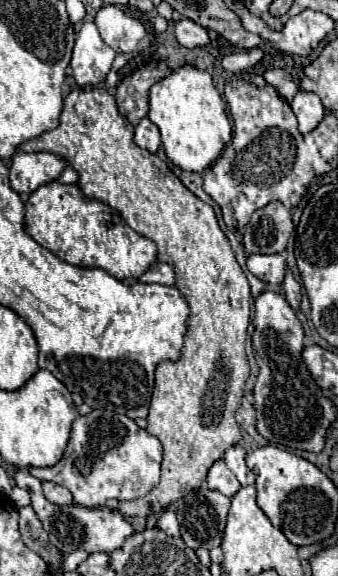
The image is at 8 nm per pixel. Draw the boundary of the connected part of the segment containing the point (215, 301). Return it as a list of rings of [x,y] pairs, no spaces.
[[[85,86],[71,90],[65,98],[65,106],[55,130],[47,130],[37,138],[31,138],[17,146],[19,152],[51,152],[63,158],[77,174],[77,186],[93,200],[99,200],[121,214],[121,218],[141,236],[151,238],[157,246],[157,260],[173,266],[175,286],[189,304],[187,334],[179,360],[163,360],[155,370],[155,388],[147,416],[147,432],[157,436],[163,444],[161,482],[143,498],[121,502],[119,512],[123,516],[149,516],[159,514],[165,506],[175,502],[183,490],[195,490],[207,478],[213,462],[223,458],[229,446],[235,446],[243,436],[235,422],[235,410],[241,406],[243,388],[249,378],[249,362],[245,352],[245,336],[251,316],[251,290],[247,276],[243,274],[235,252],[223,230],[217,224],[215,212],[209,204],[199,200],[187,190],[171,168],[155,154],[145,152],[133,140],[133,124],[125,120],[115,104],[115,98],[103,86]]]

